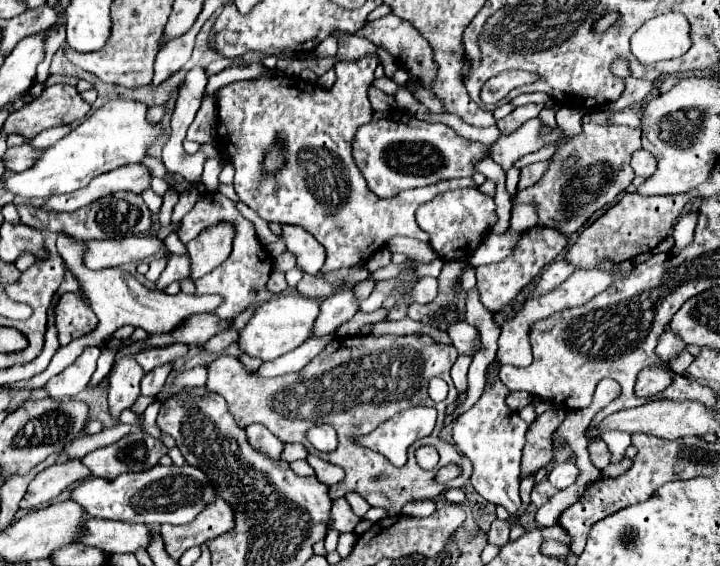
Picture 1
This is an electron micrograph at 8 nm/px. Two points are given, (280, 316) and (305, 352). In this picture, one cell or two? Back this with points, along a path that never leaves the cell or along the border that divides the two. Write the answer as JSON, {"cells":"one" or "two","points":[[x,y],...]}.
{"cells":"two","points":[[264,362],[277,359],[277,357],[296,349],[301,343],[310,338]]}

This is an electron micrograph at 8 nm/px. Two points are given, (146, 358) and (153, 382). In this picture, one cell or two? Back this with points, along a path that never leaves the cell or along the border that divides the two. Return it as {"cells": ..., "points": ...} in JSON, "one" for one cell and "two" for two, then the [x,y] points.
{"cells":"two","points":[[145,373],[150,373],[153,369],[155,369],[155,367],[160,367],[165,363],[174,362]]}

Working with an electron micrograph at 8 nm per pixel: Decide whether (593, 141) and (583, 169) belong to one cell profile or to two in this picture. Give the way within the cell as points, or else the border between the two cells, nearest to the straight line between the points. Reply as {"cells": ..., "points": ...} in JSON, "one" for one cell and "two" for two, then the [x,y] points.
{"cells":"one","points":[[585,155]]}

